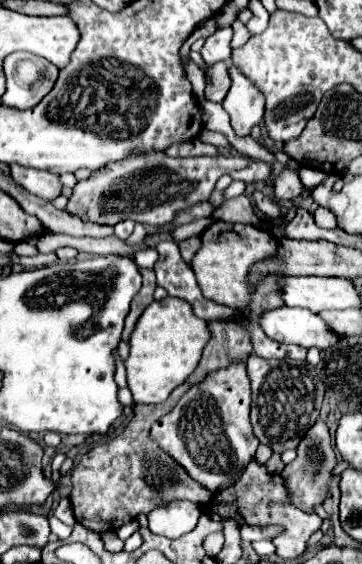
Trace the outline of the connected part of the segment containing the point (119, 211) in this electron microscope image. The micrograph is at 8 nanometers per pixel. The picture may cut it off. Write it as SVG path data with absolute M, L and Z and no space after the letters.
M151 152L107 164L105 168L95 170L87 180L79 180L65 206L65 212L73 216L77 214L85 222L107 226L115 226L117 222L127 218L133 222L167 224L175 218L179 210L201 204L201 200L209 200L215 182L223 174L229 174L233 180L259 182L271 174L271 168L265 162L233 154L169 158L165 152Z

